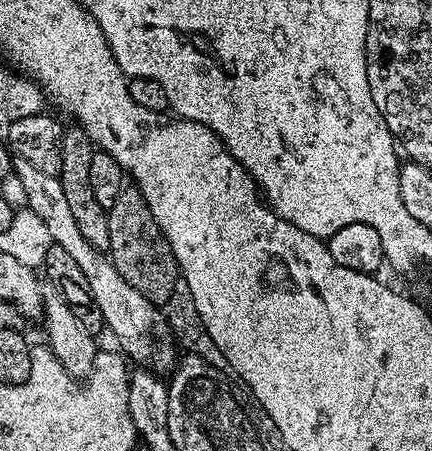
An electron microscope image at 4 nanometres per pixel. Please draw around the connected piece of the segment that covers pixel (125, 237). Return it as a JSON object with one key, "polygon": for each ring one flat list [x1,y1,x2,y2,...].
{"polygon":[[126,186,114,198,114,206,106,209,110,222,110,253,112,265,146,298,151,304,163,306,174,294,174,282,180,278,180,267,174,258,174,250,170,250,170,242,162,234,158,222,154,222,154,214,150,214,150,206,146,206,146,198,142,198,140,189]]}

